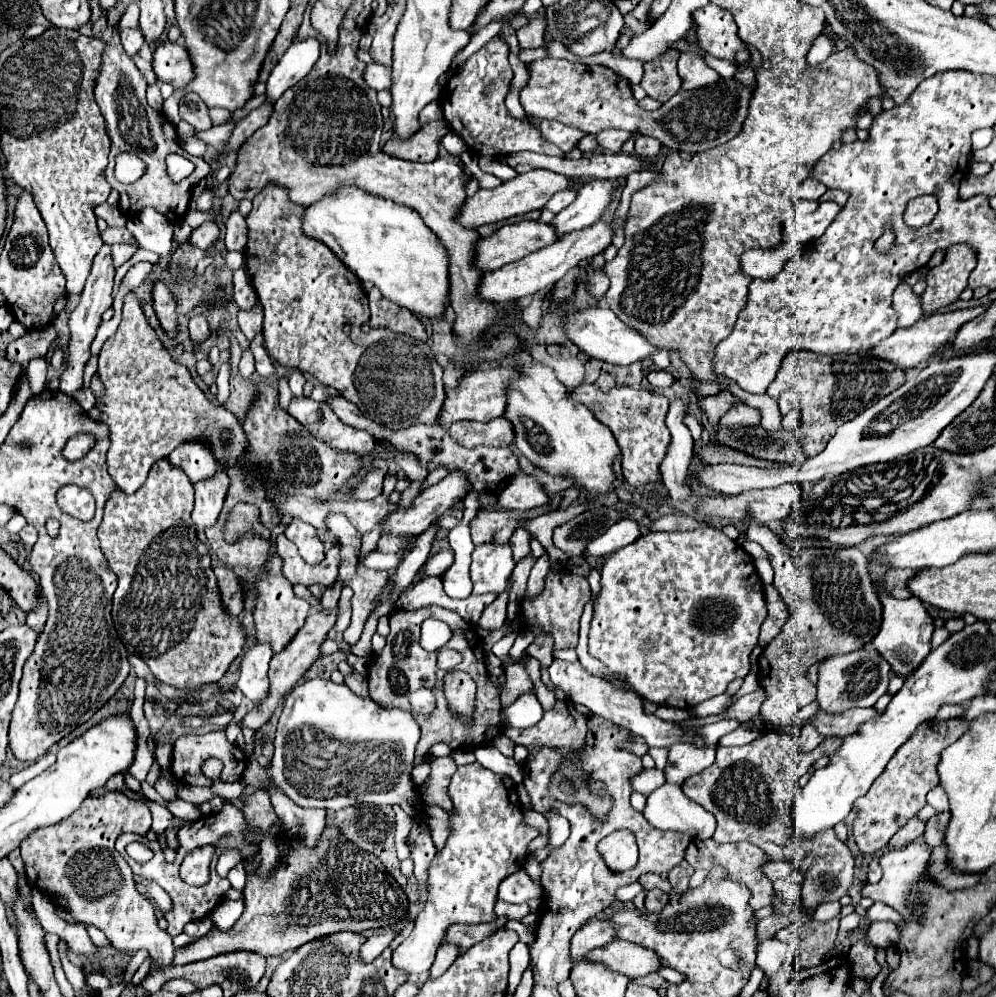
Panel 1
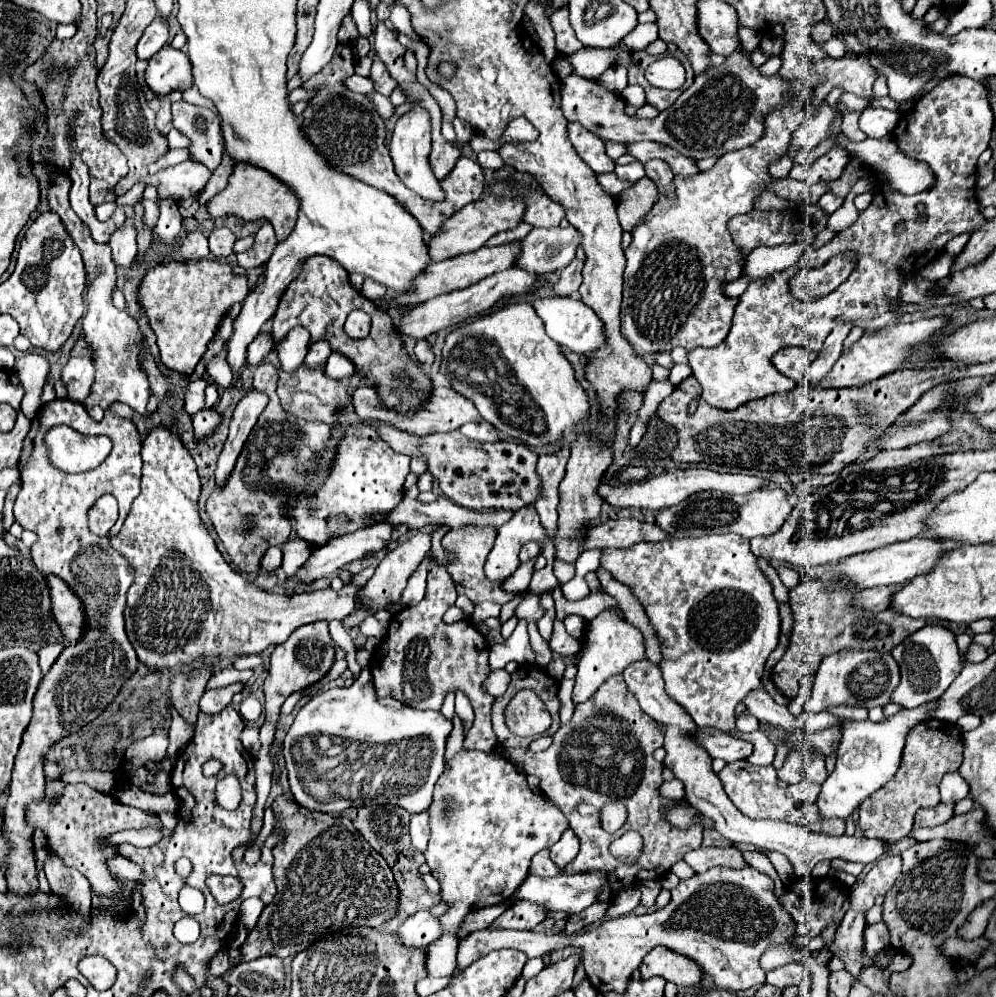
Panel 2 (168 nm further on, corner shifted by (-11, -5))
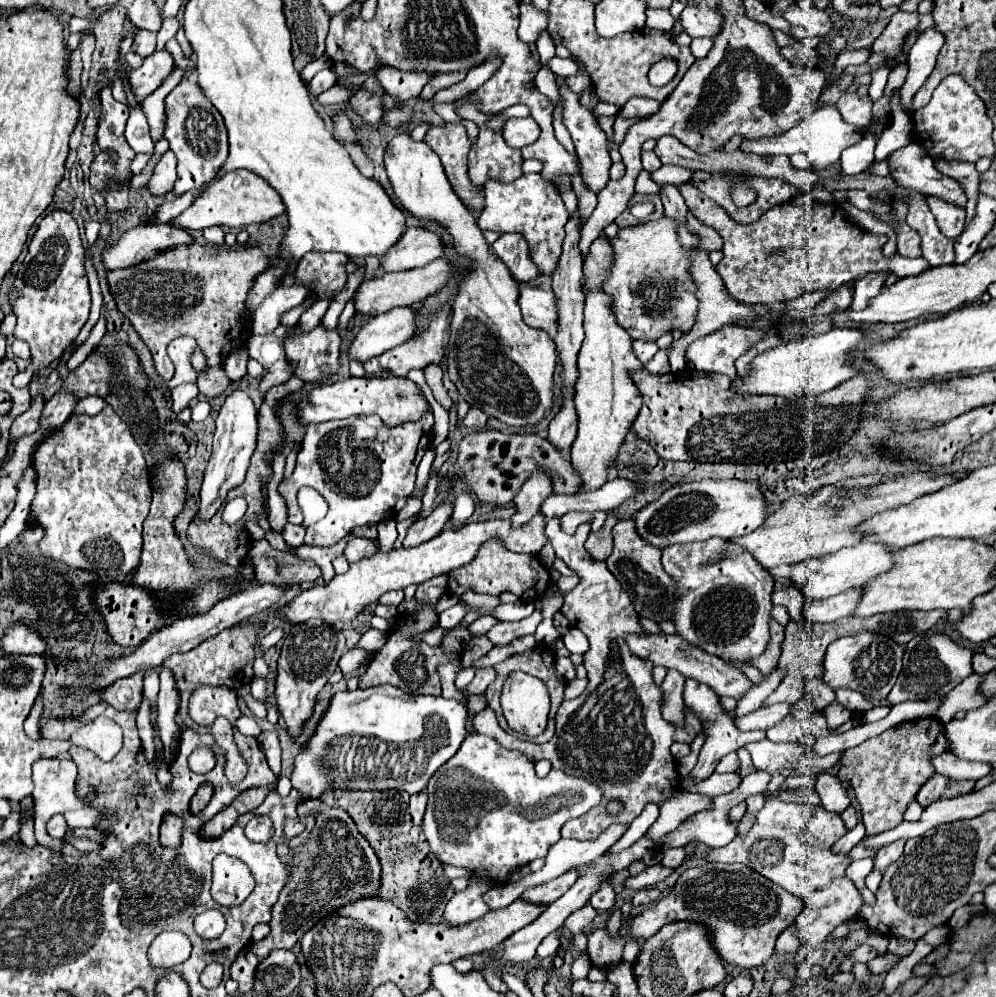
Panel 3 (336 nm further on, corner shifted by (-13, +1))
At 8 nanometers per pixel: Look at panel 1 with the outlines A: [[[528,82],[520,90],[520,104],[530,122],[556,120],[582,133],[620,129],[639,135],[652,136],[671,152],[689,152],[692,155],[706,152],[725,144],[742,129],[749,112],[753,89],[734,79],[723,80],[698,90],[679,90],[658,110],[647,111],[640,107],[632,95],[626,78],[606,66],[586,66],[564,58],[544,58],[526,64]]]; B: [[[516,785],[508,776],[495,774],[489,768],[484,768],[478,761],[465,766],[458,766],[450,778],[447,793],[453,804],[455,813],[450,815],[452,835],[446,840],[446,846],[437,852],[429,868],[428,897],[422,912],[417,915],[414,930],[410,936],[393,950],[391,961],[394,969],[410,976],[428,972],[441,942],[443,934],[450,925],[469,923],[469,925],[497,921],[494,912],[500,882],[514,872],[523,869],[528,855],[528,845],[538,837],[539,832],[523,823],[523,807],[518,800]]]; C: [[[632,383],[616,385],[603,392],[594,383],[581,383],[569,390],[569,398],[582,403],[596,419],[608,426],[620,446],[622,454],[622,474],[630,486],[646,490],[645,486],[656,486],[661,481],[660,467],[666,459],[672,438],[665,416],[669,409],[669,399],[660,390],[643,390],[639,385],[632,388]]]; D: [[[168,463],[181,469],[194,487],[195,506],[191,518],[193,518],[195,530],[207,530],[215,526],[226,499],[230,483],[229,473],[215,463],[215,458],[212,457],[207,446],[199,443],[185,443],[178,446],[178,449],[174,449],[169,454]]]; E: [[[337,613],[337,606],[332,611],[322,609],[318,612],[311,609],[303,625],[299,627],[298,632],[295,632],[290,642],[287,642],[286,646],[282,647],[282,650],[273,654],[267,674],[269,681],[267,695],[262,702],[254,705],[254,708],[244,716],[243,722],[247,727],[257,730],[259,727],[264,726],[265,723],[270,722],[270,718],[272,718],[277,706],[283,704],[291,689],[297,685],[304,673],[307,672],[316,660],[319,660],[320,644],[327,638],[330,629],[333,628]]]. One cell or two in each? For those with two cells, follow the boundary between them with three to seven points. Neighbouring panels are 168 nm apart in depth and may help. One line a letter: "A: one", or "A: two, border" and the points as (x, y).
A: one
B: one
C: one
D: two, border (219, 467), (212, 477), (197, 481), (193, 485)
E: one

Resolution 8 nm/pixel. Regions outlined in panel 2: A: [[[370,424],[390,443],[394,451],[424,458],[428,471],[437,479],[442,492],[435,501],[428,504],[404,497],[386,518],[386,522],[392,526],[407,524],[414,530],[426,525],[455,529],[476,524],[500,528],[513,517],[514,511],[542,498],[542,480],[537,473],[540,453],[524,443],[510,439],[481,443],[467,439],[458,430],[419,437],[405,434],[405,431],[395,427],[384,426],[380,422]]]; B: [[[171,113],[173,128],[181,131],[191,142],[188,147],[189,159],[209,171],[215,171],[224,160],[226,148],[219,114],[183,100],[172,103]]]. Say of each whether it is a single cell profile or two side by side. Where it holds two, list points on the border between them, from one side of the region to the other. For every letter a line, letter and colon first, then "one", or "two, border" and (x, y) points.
A: two, border (441, 495), (466, 509), (478, 511), (505, 509), (512, 512)
B: one

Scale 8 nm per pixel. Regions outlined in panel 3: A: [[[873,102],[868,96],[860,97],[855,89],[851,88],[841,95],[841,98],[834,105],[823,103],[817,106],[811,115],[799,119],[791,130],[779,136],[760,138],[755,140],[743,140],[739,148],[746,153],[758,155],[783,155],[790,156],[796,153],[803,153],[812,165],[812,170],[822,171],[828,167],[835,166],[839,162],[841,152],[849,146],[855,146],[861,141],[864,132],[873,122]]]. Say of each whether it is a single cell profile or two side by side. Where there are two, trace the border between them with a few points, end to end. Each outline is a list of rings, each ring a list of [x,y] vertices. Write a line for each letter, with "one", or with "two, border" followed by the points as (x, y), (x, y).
A: two, border (836, 104), (839, 114), (848, 123), (855, 124), (862, 129)

